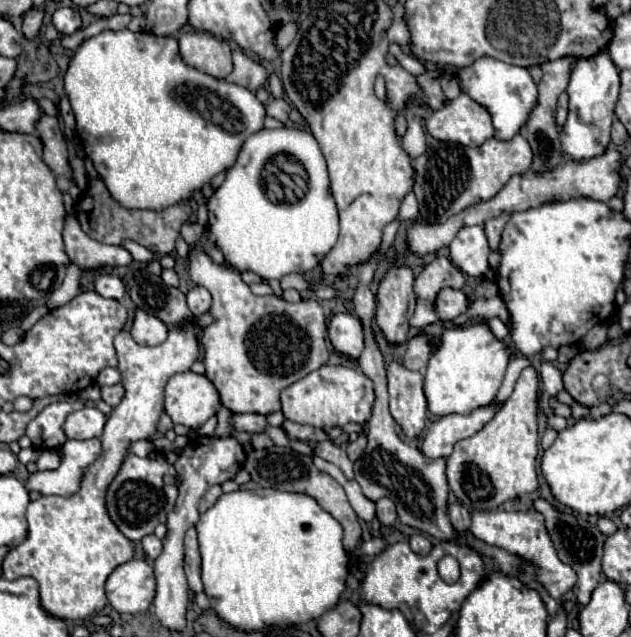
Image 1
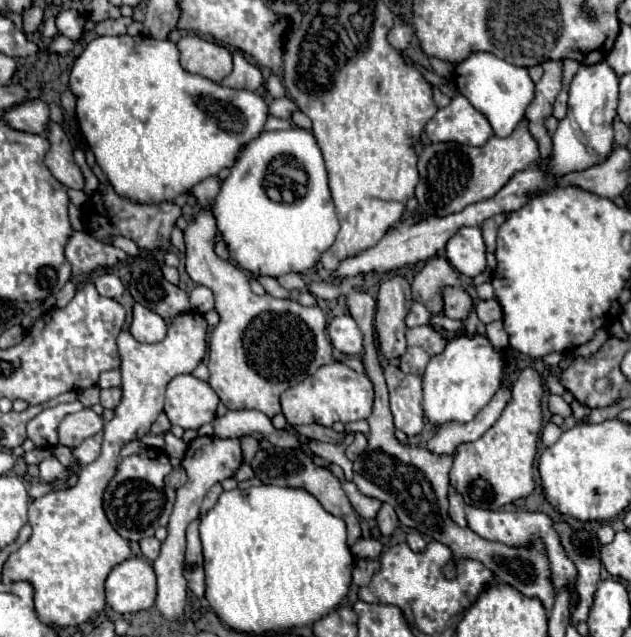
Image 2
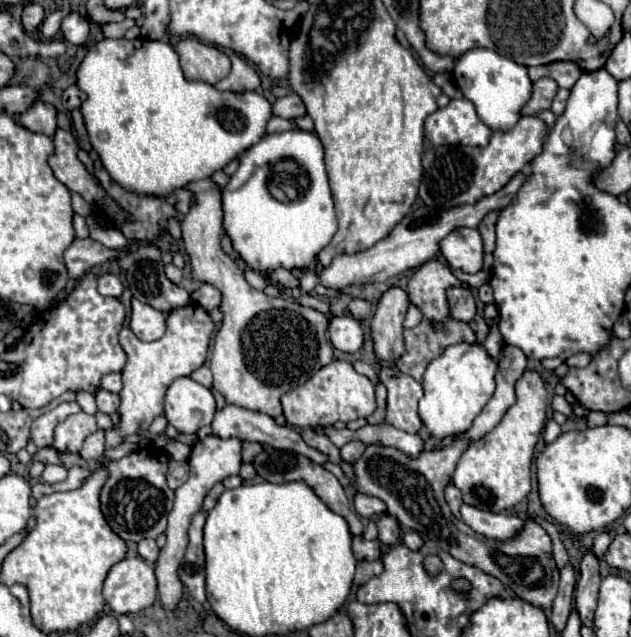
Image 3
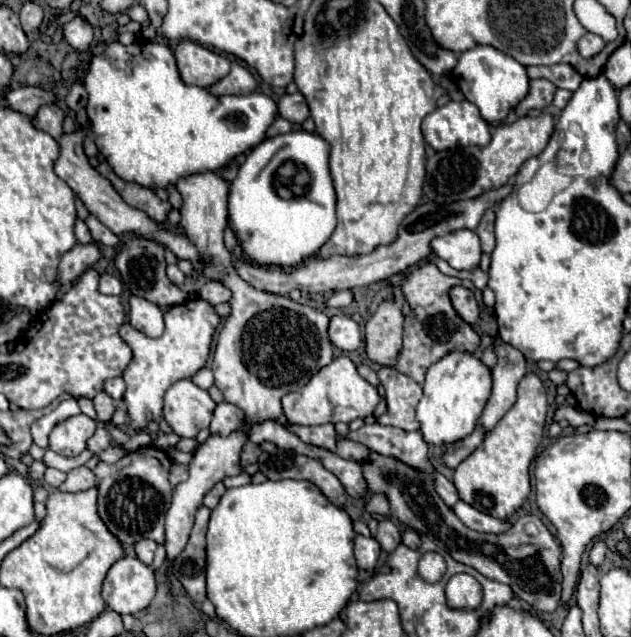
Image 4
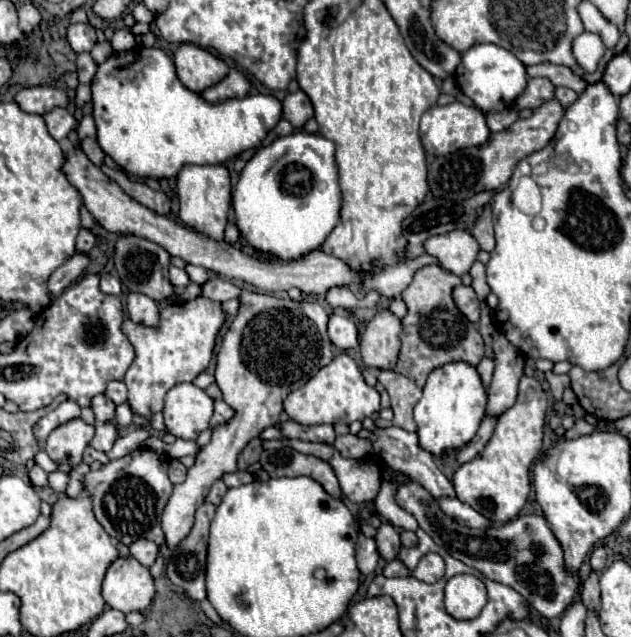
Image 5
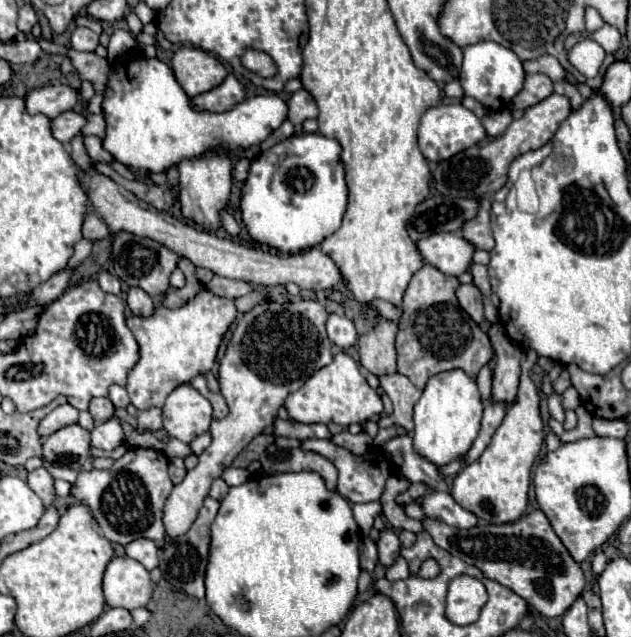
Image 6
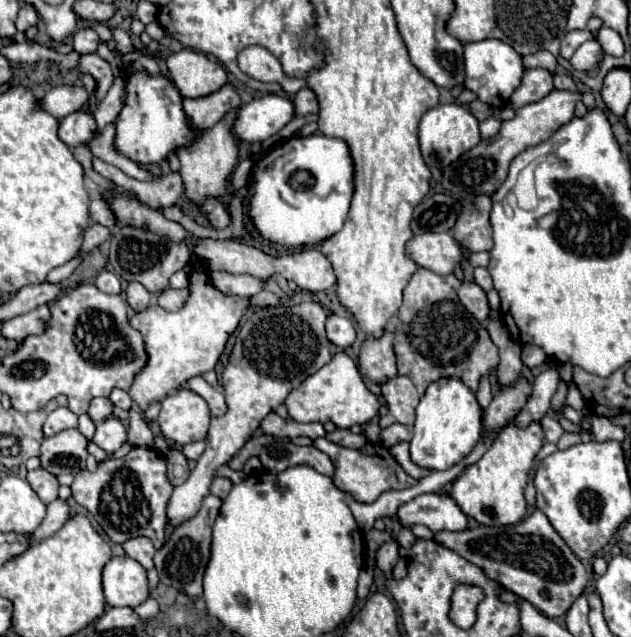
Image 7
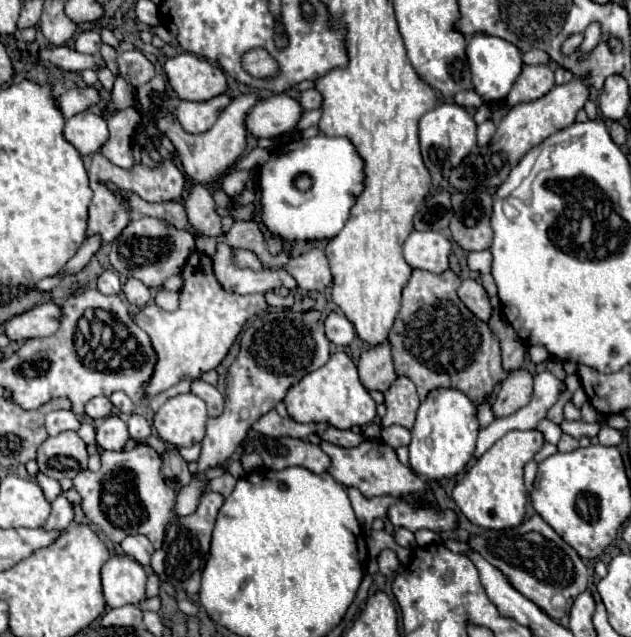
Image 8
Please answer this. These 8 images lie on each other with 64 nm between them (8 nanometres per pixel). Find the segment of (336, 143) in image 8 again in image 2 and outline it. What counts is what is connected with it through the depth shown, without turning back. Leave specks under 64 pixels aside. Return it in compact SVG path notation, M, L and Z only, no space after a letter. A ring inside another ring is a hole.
M298 126L274 132L264 130L256 136L256 140L250 140L240 152L236 164L230 168L230 176L222 182L210 210L216 216L216 228L222 234L230 258L254 276L278 278L288 272L304 274L318 264L322 252L332 246L332 240L336 240L336 232L340 228L328 190L322 152L312 132ZM282 154L296 158L296 162L300 162L308 172L306 196L292 204L272 202L262 186L262 170L268 168L274 156Z

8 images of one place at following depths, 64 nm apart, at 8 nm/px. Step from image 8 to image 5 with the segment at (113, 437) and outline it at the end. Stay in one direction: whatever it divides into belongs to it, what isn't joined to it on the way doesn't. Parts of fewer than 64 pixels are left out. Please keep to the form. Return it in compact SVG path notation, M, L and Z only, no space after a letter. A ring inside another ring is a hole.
M112 422L108 424L96 424L96 434L90 442L90 446L94 450L102 450L102 452L108 452L114 444L114 440L118 438L118 432L116 432L116 426Z

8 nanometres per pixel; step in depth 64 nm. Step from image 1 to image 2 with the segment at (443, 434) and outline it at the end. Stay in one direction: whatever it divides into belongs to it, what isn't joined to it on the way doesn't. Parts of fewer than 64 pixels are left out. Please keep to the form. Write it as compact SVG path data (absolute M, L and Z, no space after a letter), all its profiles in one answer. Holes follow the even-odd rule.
M504 386L494 394L494 398L476 414L474 420L470 420L468 424L456 424L452 420L452 424L442 424L440 428L436 428L434 436L428 440L426 448L432 454L454 454L456 446L462 442L472 442L478 440L502 414L504 406L510 402L510 390L506 390Z

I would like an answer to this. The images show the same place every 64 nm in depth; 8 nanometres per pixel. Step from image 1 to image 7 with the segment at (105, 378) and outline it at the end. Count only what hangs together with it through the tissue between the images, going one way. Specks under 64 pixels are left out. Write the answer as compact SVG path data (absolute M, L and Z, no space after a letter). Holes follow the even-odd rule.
M114 388L114 390L112 390L110 400L112 400L114 406L120 406L120 408L124 408L124 410L130 410L130 406L132 406L132 400L130 400L128 392L124 392L124 390L120 390L120 388Z

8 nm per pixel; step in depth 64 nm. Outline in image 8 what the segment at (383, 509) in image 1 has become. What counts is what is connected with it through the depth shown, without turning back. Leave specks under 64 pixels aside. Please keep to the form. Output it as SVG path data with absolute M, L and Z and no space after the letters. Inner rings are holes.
M386 548L386 550L380 552L380 556L378 556L378 566L380 566L380 572L382 572L384 576L392 576L392 574L396 572L398 564L400 564L400 562L398 562L398 556L396 556L394 550Z

